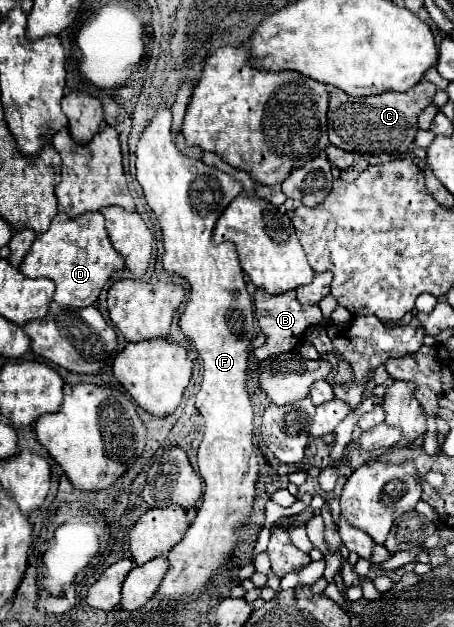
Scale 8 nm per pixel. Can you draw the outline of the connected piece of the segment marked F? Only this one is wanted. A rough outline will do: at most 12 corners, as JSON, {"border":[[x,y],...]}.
{"border":[[172,106],[136,146],[178,324],[204,364],[196,520],[156,594],[194,600],[248,524],[256,324],[218,216],[232,174],[182,154]]}

